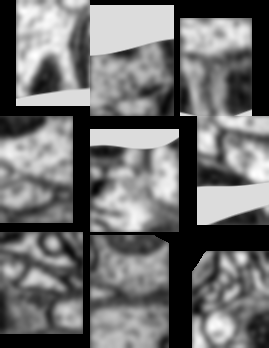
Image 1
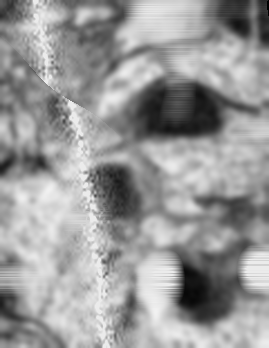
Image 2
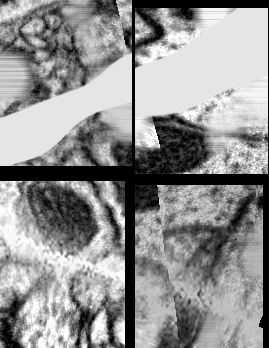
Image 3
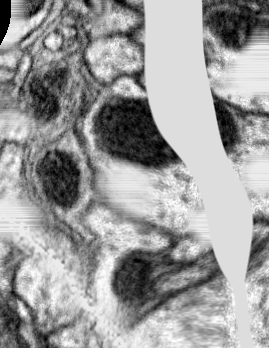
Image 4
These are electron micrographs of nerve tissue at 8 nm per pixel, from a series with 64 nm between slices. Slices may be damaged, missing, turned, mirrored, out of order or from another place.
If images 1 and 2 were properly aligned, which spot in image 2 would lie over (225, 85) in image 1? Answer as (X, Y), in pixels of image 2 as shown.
(143, 117)

